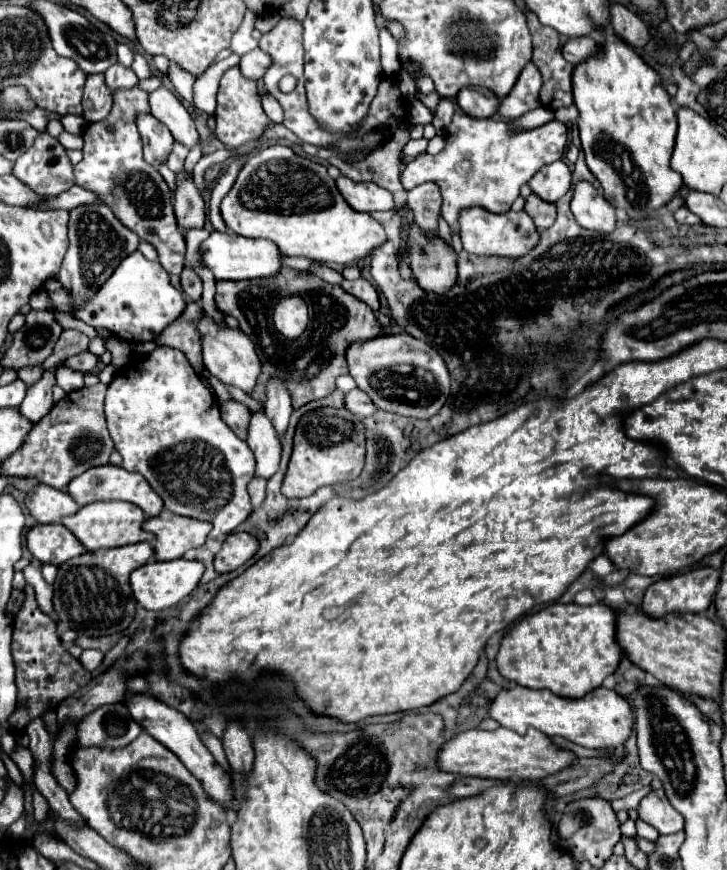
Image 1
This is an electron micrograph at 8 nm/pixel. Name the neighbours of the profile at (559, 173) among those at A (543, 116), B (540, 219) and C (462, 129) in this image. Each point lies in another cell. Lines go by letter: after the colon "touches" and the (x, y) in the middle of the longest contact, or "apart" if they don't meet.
A: apart
B: touches (541, 198)
C: touches (541, 167)

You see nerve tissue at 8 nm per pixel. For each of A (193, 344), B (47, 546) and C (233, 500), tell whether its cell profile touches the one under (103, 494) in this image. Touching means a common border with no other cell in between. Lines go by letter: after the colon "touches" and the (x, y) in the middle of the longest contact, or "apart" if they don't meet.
A: apart
B: apart
C: touches (147, 482)

